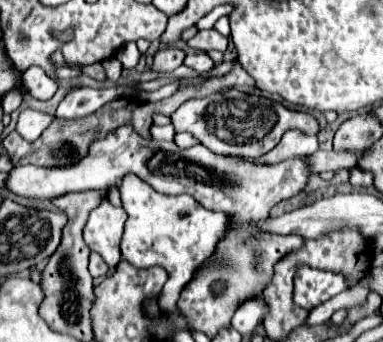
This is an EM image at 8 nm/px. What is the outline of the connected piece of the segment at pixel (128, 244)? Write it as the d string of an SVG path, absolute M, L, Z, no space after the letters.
M125 175L121 183L121 203L127 211L129 219L125 223L125 233L121 239L121 257L129 261L133 267L149 269L149 267L163 267L168 273L168 280L158 298L158 305L163 311L177 311L177 299L181 289L191 281L193 273L215 253L217 243L223 239L223 235L229 229L229 217L221 211L207 211L203 205L199 205L191 195L163 195L157 193L151 185L143 183L137 175Z

